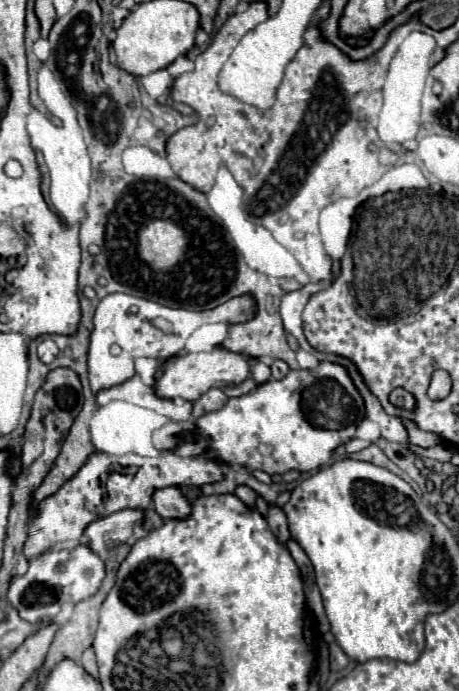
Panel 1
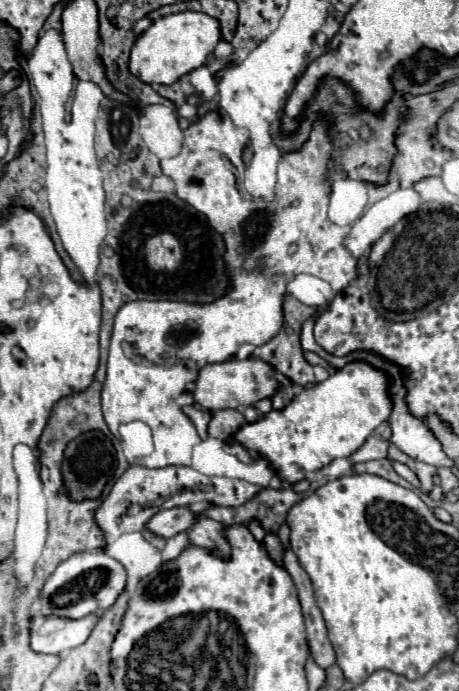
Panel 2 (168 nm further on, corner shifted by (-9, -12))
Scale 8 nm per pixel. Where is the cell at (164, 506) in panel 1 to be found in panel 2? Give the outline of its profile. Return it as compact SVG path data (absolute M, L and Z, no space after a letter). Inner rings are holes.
M196 514L196 522L194 526L188 530L188 538L192 544L214 550L220 556L228 556L230 546L222 534L222 524L214 522L212 518L208 518L206 514Z

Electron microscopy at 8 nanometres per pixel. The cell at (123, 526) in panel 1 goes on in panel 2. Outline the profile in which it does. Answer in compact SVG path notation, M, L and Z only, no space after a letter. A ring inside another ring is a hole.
M170 508L170 510L160 510L148 524L144 526L152 534L160 538L172 538L178 532L186 532L194 524L194 512L190 508Z

